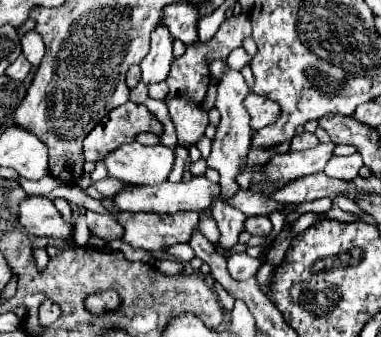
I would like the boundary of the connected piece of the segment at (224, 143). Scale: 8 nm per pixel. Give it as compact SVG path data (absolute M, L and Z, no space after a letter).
M225 64L223 76L219 78L219 92L217 92L217 100L215 100L215 108L221 114L221 122L217 124L217 132L213 138L213 148L211 148L211 156L207 158L207 166L215 168L221 174L221 188L223 188L223 196L229 198L235 192L239 192L239 184L235 182L235 178L241 174L239 166L241 162L247 158L249 146L251 146L251 126L249 126L249 114L243 106L245 96L249 94L249 86L245 84L241 72L233 70L231 66Z

